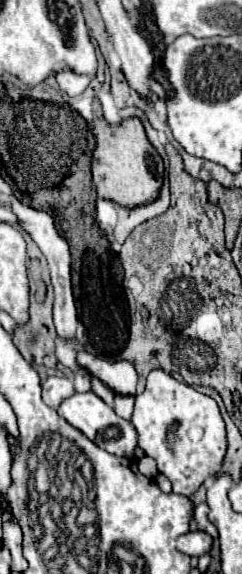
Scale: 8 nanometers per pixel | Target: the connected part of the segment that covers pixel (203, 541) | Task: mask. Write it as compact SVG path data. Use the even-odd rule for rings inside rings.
M189 531L177 539L177 549L181 553L195 555L195 557L207 553L211 549L211 545L213 545L213 539L203 531Z

